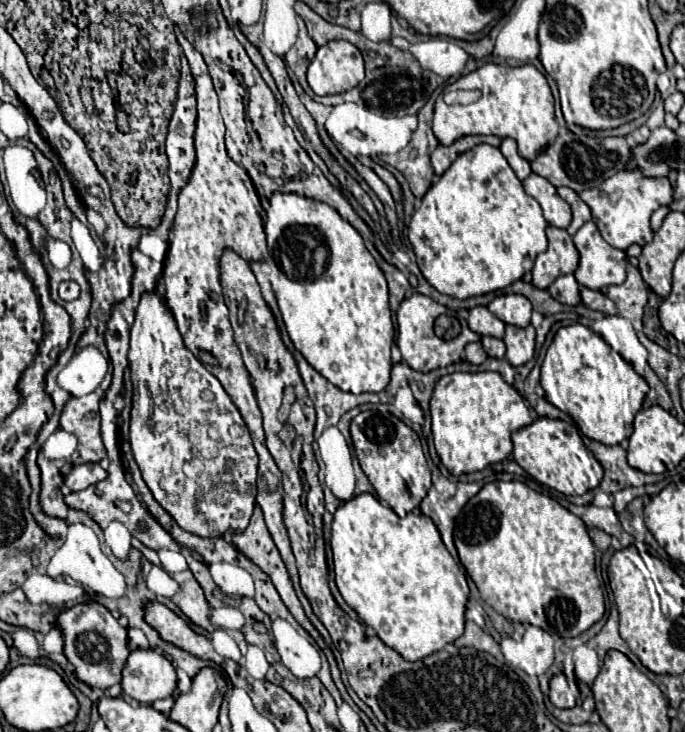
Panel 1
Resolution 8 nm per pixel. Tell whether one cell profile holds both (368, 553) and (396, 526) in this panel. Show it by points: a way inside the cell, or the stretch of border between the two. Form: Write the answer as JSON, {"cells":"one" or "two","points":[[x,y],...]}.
{"cells":"one","points":[[382,560]]}

